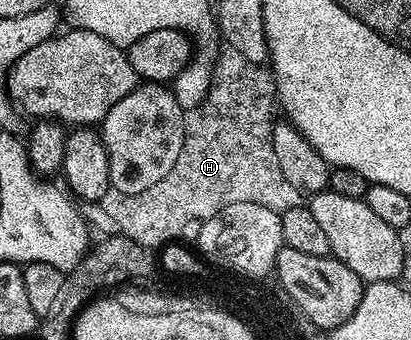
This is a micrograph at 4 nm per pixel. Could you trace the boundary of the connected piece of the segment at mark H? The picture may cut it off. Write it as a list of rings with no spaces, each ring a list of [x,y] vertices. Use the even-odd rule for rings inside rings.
[[[222,46],[214,57],[214,77],[205,102],[186,121],[186,137],[183,150],[168,174],[154,186],[131,196],[119,195],[111,190],[100,201],[102,212],[115,224],[117,231],[132,242],[151,250],[177,241],[186,224],[212,218],[224,206],[232,202],[256,202],[266,204],[268,210],[281,214],[303,203],[304,196],[284,178],[280,163],[276,162],[273,149],[273,128],[276,123],[276,93],[274,78],[269,67],[252,62],[237,50]]]

